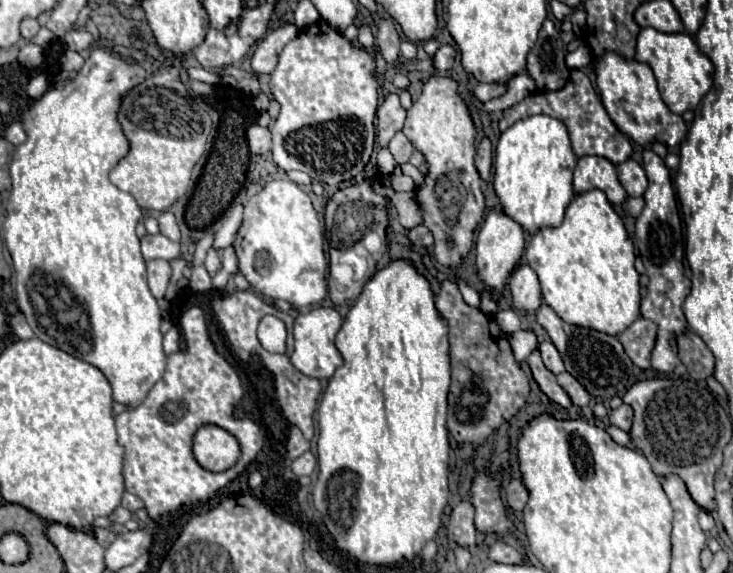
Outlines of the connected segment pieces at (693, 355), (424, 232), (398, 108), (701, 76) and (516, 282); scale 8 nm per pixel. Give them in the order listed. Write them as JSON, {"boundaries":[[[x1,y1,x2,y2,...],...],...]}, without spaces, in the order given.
{"boundaries":[[[693,330,679,336,679,358,693,380,707,380,715,372,715,358,711,350]],[[421,224,421,226,415,226,415,228,409,232,409,238,411,238,411,242,413,242,415,246,425,246,425,248,433,246,433,234,431,234,431,230,425,228,423,224]],[[389,94,381,108,377,110,377,144,379,148,387,148,389,140,403,128,405,108,399,102,397,94]],[[641,28,635,58,651,66,661,98,675,114,695,110,713,86,713,64,705,54,701,54,699,46,687,34,663,34,653,28]],[[517,264,509,276,513,302,525,314,533,314,541,304,541,286,537,274,527,264]]]}

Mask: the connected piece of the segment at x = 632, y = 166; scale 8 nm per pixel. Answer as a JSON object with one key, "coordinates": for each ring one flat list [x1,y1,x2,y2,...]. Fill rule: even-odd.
{"coordinates":[[625,160,617,164,617,172,629,196,643,196,643,192,647,190,647,174,641,164,637,164,635,160]]}

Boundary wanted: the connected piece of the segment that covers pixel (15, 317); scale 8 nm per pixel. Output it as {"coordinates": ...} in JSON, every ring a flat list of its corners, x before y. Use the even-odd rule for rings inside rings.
{"coordinates":[[21,312,11,314,11,318,9,318,9,326,11,326,11,330,15,332,15,336,17,336,17,338,21,338,21,340,29,340,29,338,33,338,33,336,35,336,35,334,33,334,33,330,29,328,29,324,27,324,25,316,23,316]]}

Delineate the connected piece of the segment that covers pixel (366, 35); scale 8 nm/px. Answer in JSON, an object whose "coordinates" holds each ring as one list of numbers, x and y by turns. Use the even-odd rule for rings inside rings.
{"coordinates":[[363,24,359,28,359,36,357,36,357,42,363,46,363,48,371,48,375,38,373,38,373,32,371,32,371,26,369,24]]}

